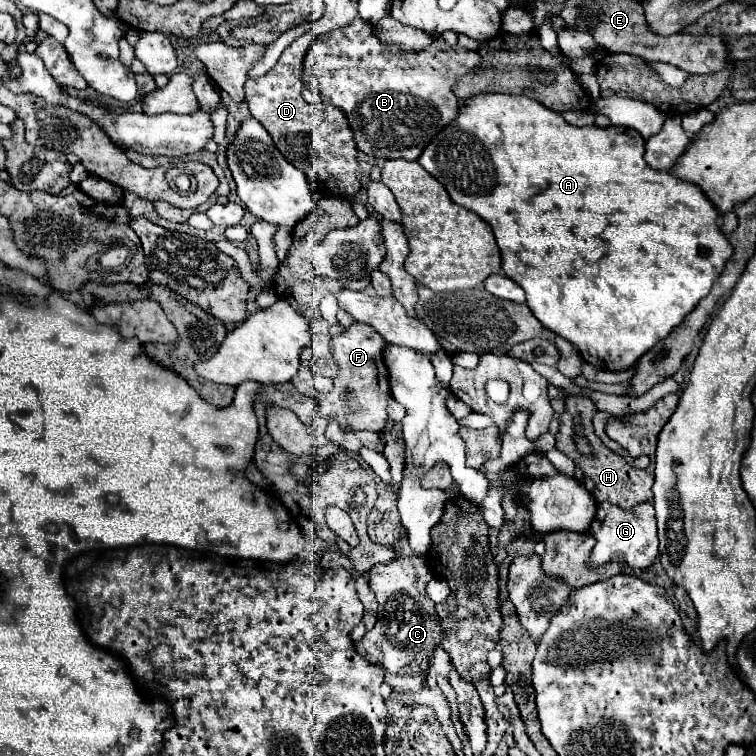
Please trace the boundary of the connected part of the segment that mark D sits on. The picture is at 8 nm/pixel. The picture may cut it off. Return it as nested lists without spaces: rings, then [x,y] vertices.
[[[306,33],[302,37],[298,37],[288,49],[284,49],[284,53],[280,55],[278,63],[262,77],[256,79],[248,79],[244,89],[246,89],[246,103],[248,109],[252,113],[252,117],[256,121],[260,121],[268,133],[272,135],[272,139],[276,141],[276,147],[280,149],[280,153],[298,169],[304,169],[308,173],[308,179],[318,185],[318,189],[322,189],[324,195],[342,195],[348,193],[348,199],[354,201],[356,193],[362,187],[362,173],[360,173],[360,165],[358,165],[358,149],[354,143],[354,133],[348,125],[348,119],[344,117],[344,113],[332,105],[321,102],[318,106],[310,105],[304,97],[302,97],[302,89],[304,89],[304,57],[308,53],[310,43],[316,39],[316,33]]]

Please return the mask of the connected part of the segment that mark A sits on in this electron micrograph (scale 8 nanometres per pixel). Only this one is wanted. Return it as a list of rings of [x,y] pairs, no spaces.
[[[476,95],[462,107],[458,119],[432,139],[432,143],[418,157],[418,163],[446,187],[452,201],[478,213],[484,221],[490,223],[502,253],[504,273],[526,291],[526,305],[532,309],[532,313],[536,313],[544,327],[570,341],[586,363],[604,371],[628,371],[648,349],[668,337],[668,333],[672,333],[672,329],[684,321],[698,301],[708,295],[714,279],[722,273],[726,261],[734,255],[732,243],[718,225],[720,213],[716,205],[708,201],[706,193],[702,193],[698,185],[680,181],[680,177],[672,177],[668,171],[650,169],[644,161],[644,149],[644,137],[630,127],[576,127],[566,123],[560,113],[524,95]]]

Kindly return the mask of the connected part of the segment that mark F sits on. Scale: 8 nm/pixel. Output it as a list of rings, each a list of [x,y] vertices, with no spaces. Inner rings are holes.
[[[352,325],[342,335],[336,335],[334,341],[334,361],[338,365],[338,373],[334,377],[334,391],[320,393],[314,389],[314,383],[310,381],[310,347],[304,347],[300,353],[300,369],[296,377],[292,379],[292,385],[298,393],[316,399],[316,419],[314,423],[320,423],[320,427],[326,427],[330,417],[336,417],[340,427],[346,431],[382,431],[388,413],[386,413],[386,401],[390,397],[388,387],[388,371],[382,363],[382,349],[388,343],[370,327],[370,325]]]

